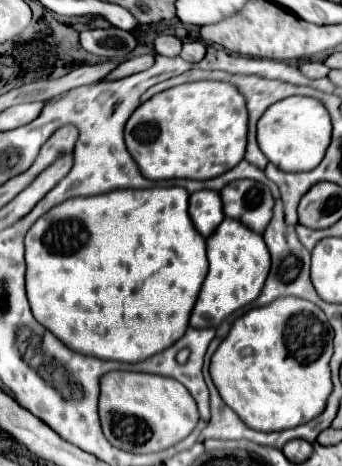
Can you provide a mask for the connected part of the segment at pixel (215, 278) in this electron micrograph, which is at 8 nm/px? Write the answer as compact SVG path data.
M225 218L215 234L207 238L207 258L209 274L191 314L189 324L193 328L217 328L229 314L253 302L265 284L267 270L271 268L271 256L263 236L247 230L247 226L231 218Z

